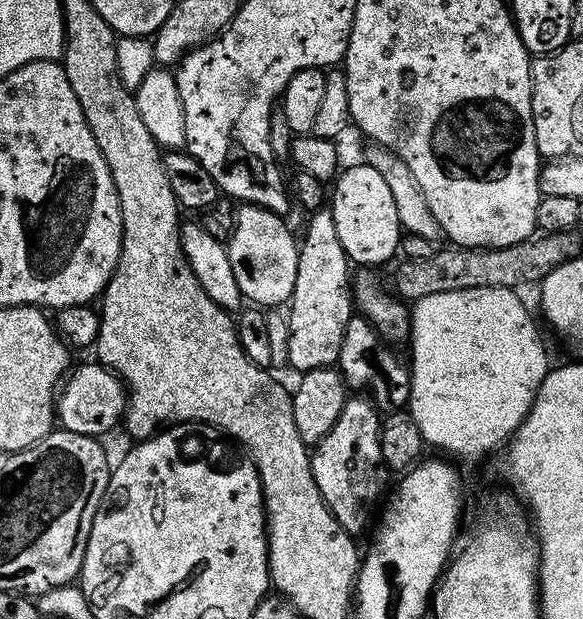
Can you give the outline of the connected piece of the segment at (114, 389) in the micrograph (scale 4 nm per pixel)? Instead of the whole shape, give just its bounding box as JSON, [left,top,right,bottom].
[55,362,127,438]

